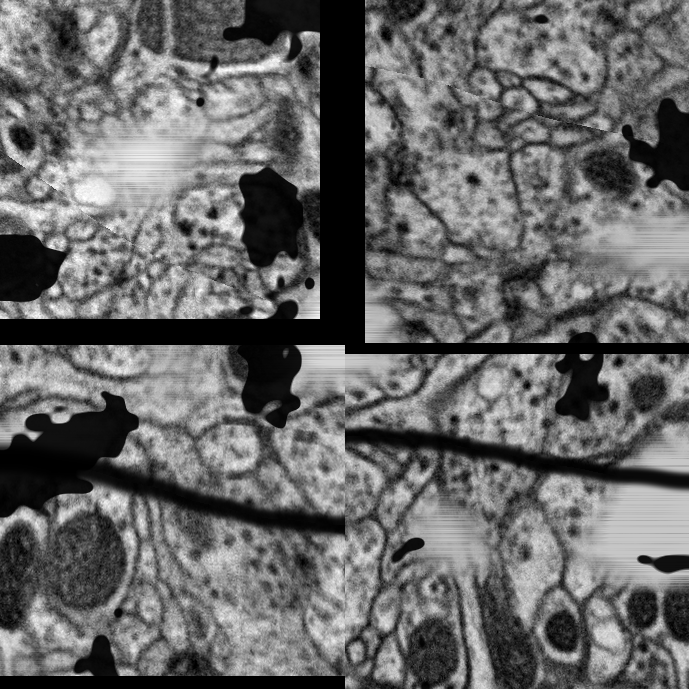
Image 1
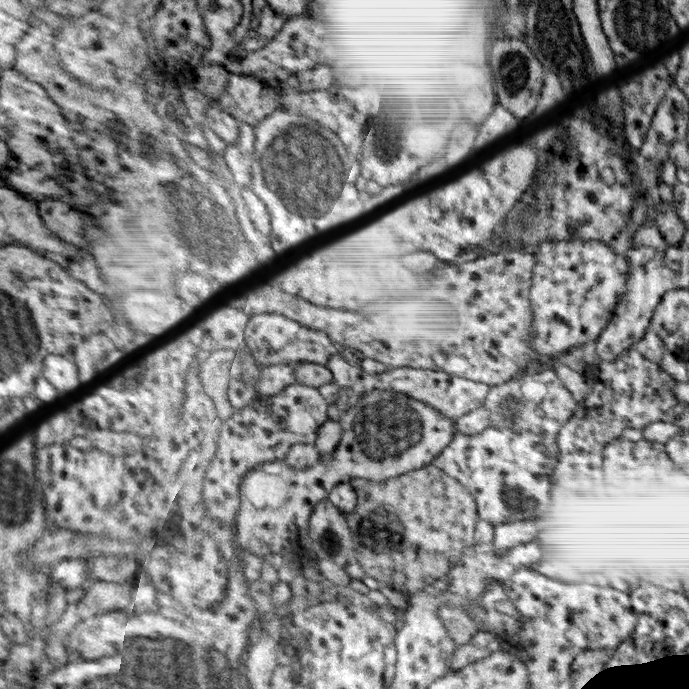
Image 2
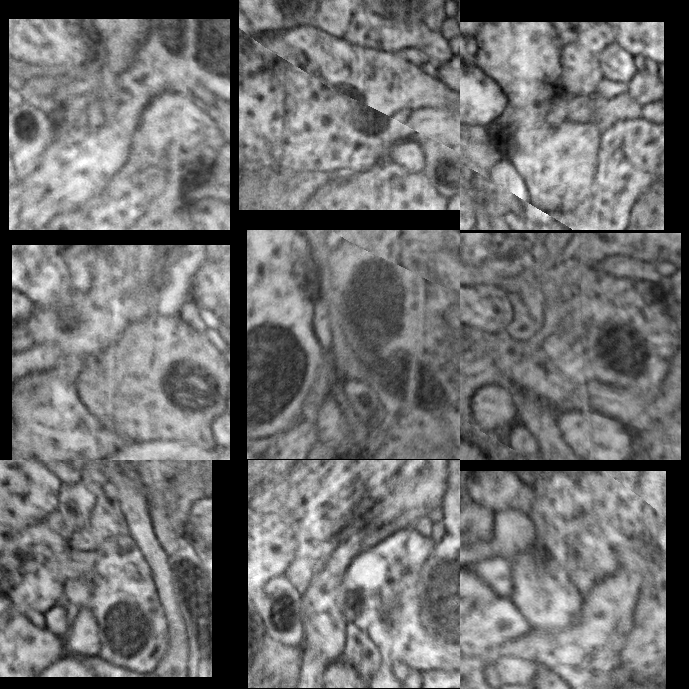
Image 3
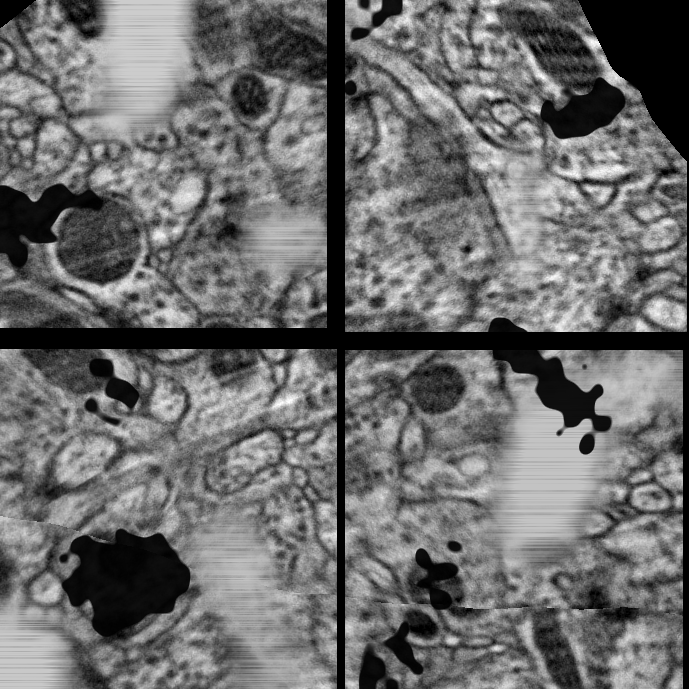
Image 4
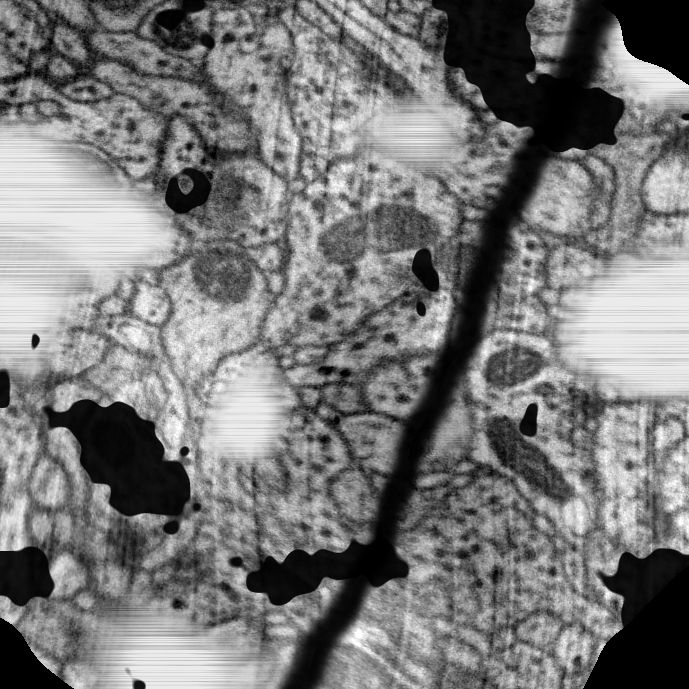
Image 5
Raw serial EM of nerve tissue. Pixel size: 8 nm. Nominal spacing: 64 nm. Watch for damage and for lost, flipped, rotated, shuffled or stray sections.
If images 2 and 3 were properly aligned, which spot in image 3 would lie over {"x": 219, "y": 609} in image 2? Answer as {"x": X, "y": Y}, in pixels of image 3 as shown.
{"x": 158, "y": 88}

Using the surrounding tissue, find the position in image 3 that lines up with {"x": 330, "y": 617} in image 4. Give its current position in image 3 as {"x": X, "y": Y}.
{"x": 90, "y": 175}

